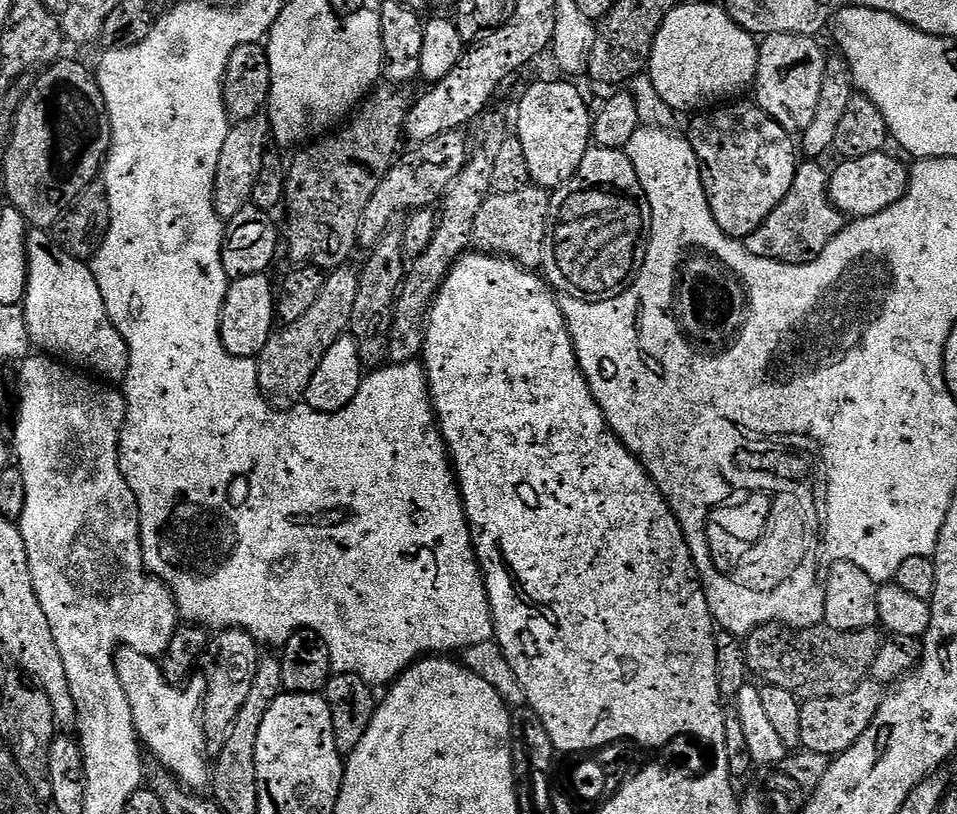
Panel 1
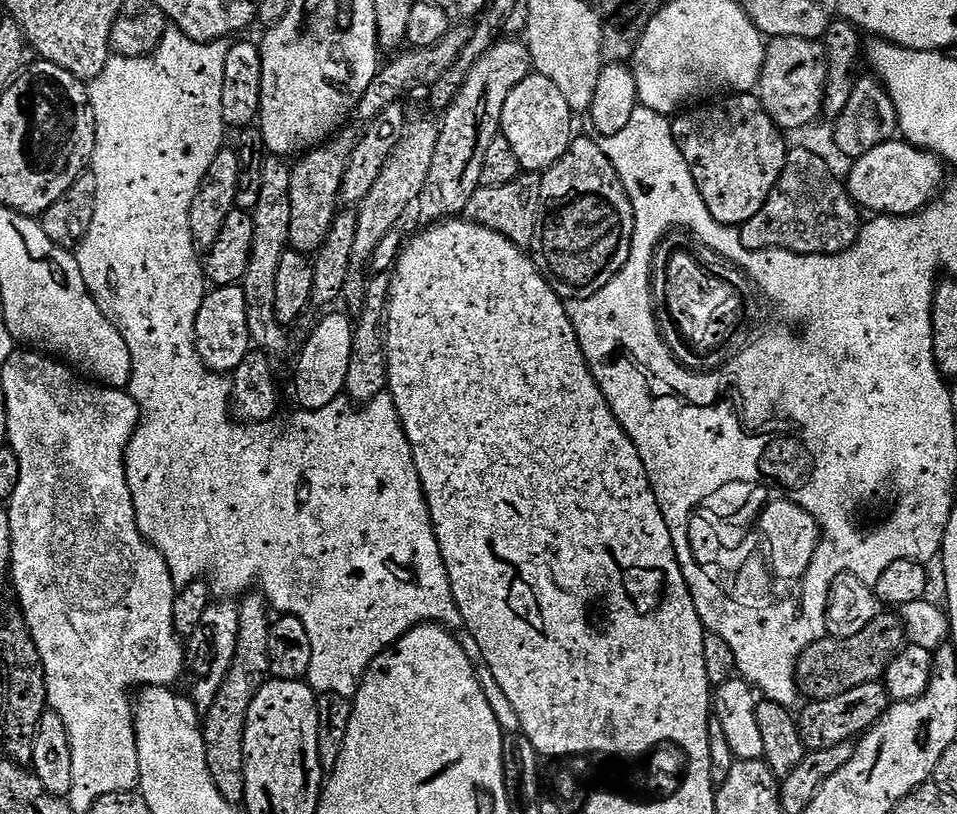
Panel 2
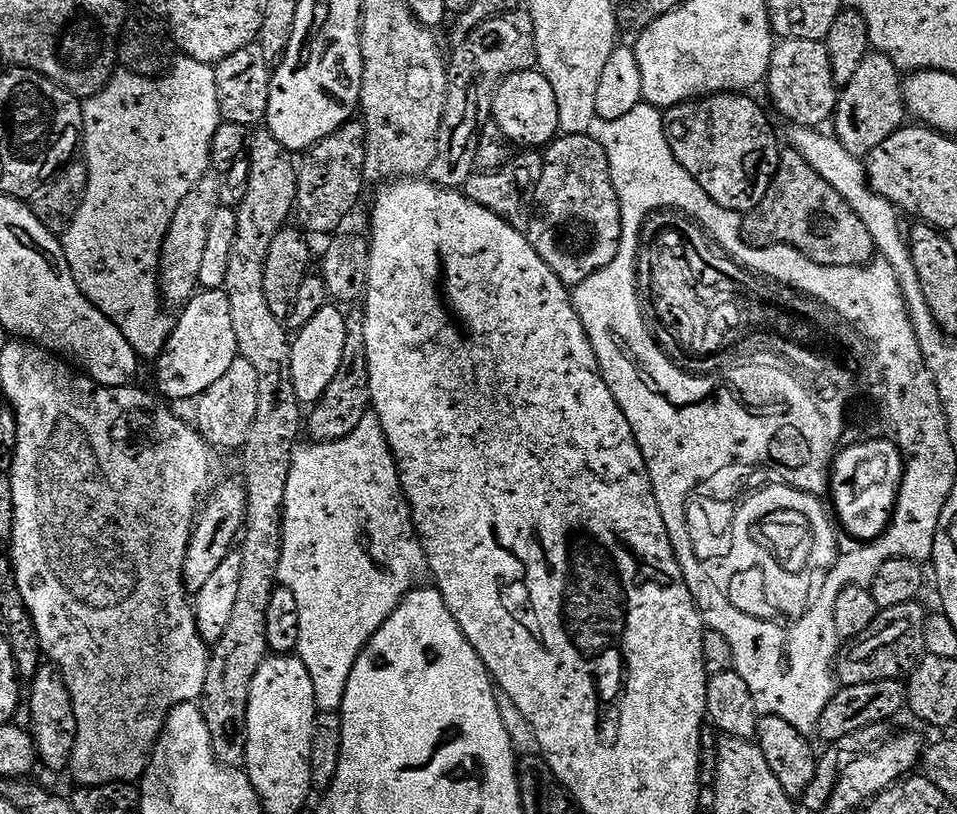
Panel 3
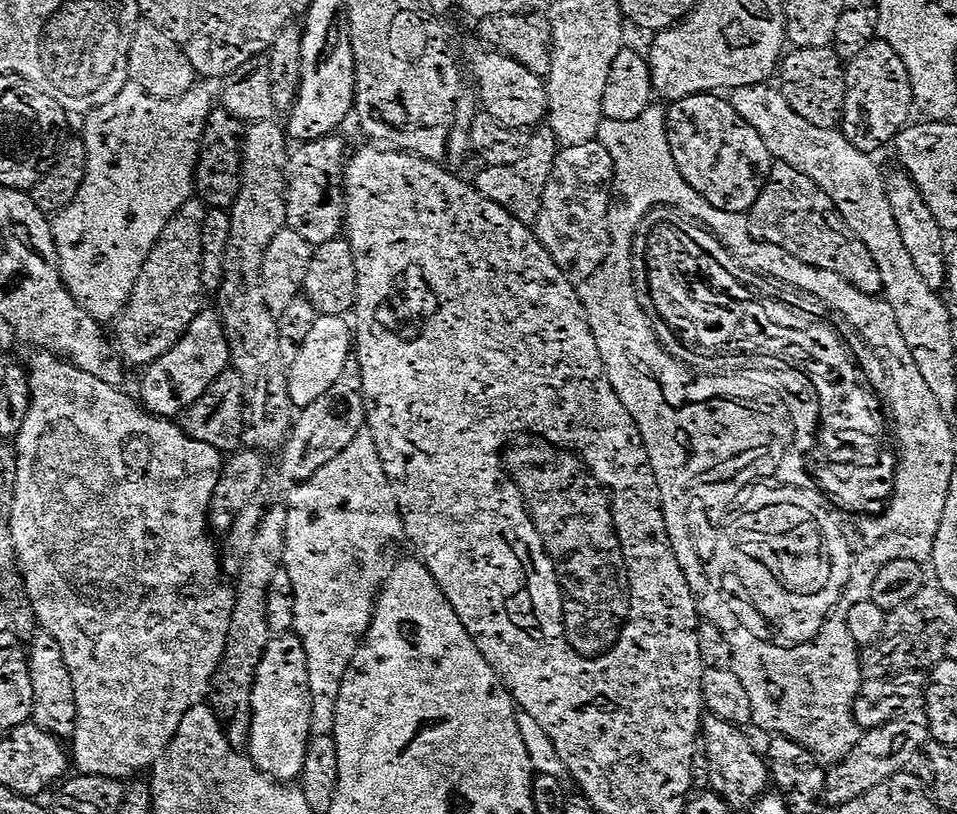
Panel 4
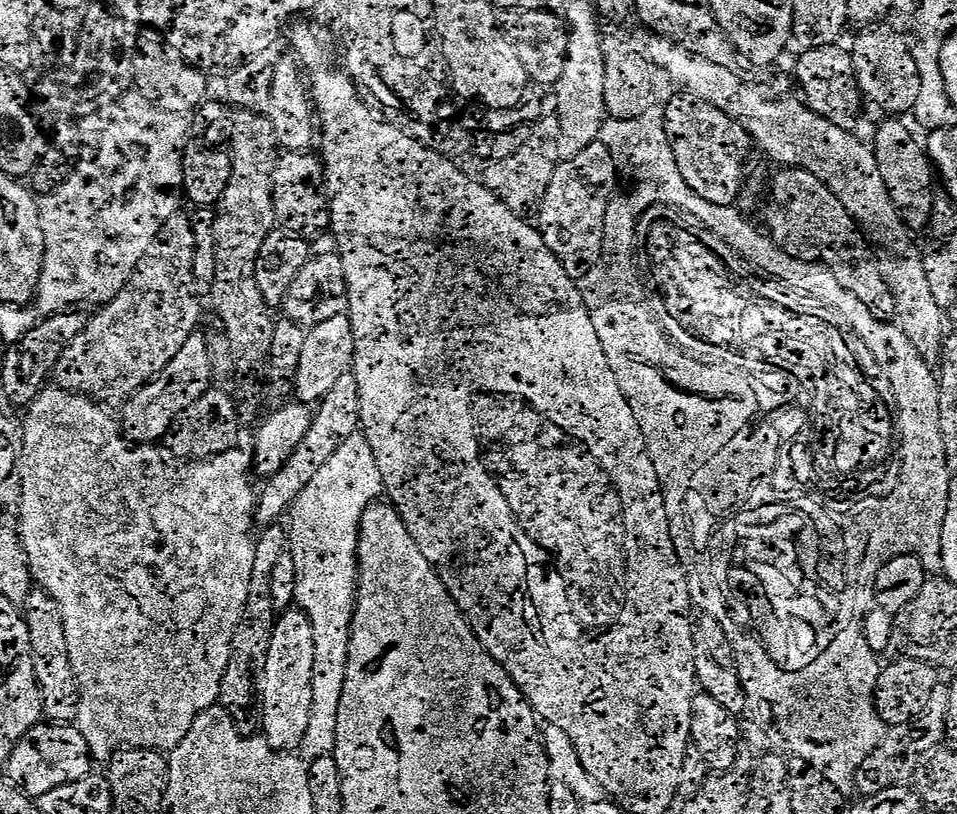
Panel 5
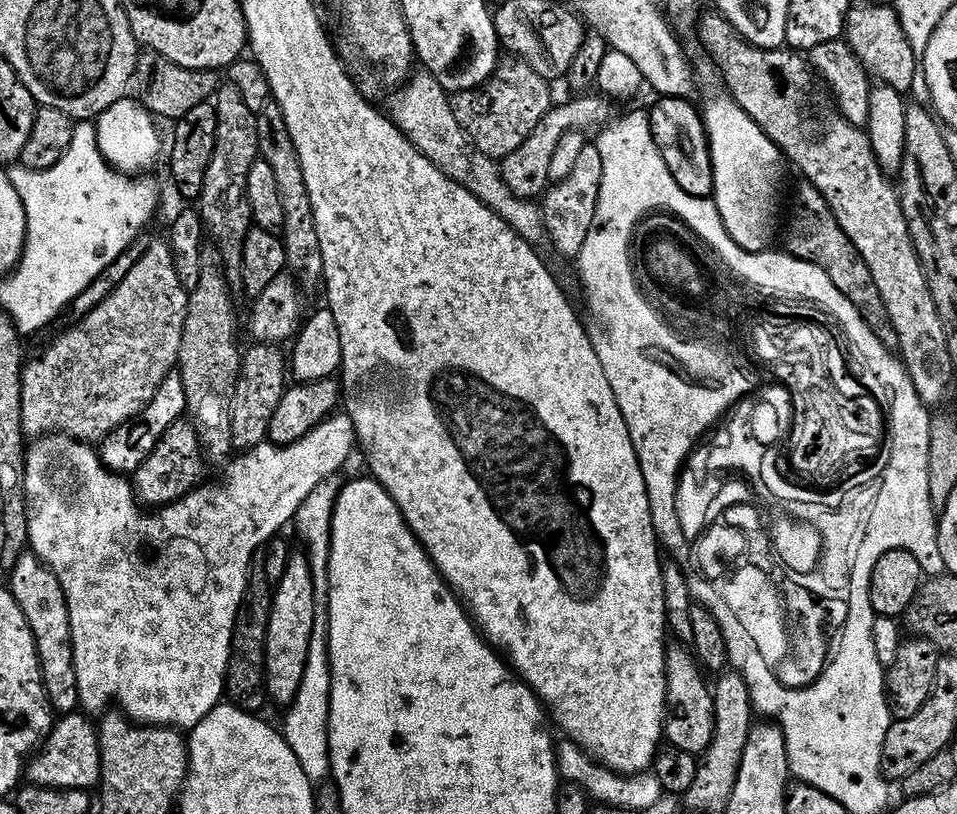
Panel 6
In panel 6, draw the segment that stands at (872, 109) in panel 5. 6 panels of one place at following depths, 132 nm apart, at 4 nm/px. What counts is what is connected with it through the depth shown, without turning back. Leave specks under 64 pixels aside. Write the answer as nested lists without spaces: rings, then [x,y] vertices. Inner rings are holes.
[[[853,3],[848,12],[846,41],[863,62],[870,77],[883,84],[894,86],[894,90],[908,94],[918,84],[918,53],[906,36],[904,23],[895,7],[884,4]]]

